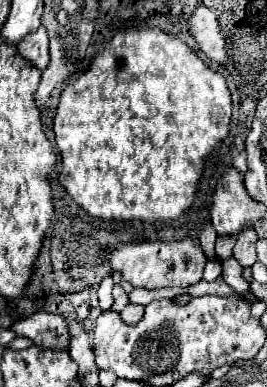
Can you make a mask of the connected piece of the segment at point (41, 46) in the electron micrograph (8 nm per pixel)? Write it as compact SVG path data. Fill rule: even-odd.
M40 27L38 31L26 35L26 39L22 39L22 43L18 43L18 53L26 61L34 63L34 67L44 71L48 65L48 33L46 33L46 29Z

